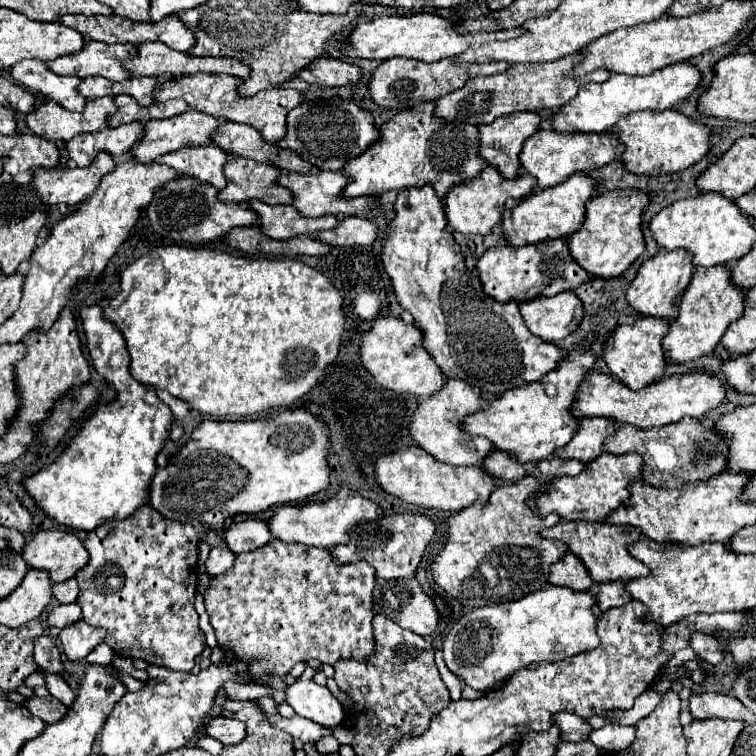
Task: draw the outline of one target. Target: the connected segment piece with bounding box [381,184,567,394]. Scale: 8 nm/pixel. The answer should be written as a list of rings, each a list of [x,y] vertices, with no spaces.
[[[425,184],[415,190],[401,190],[397,194],[393,210],[395,218],[389,222],[385,230],[385,242],[381,254],[383,268],[393,282],[393,290],[401,308],[411,312],[411,316],[415,318],[413,324],[423,334],[423,348],[433,356],[433,360],[447,378],[461,378],[475,390],[501,394],[505,390],[519,388],[523,382],[527,384],[539,382],[547,372],[559,366],[559,362],[567,356],[567,350],[551,342],[543,342],[541,338],[531,334],[519,314],[517,304],[513,302],[499,304],[479,290],[481,282],[477,278],[477,272],[465,268],[465,260],[461,256],[457,242],[449,232],[445,232],[447,226],[445,208],[431,184]]]

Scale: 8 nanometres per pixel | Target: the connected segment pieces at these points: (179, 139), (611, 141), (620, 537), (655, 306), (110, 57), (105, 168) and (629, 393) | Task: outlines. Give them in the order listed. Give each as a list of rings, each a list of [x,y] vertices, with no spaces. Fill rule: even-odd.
[[[187,110],[179,116],[173,116],[173,118],[167,118],[167,120],[153,120],[153,122],[145,122],[143,124],[143,138],[129,150],[129,154],[141,162],[141,164],[147,164],[147,162],[153,162],[157,156],[161,154],[169,154],[169,152],[175,152],[183,146],[205,146],[205,144],[211,144],[209,138],[213,134],[213,130],[223,122],[223,118],[213,118],[209,114],[203,114],[203,112],[195,112],[195,110]]]
[[[539,130],[531,138],[525,140],[523,150],[519,154],[521,168],[537,178],[539,188],[551,188],[565,182],[569,176],[577,172],[597,170],[611,160],[621,158],[621,142],[613,132],[605,134],[553,134],[553,130]]]
[[[559,522],[553,528],[541,530],[541,536],[565,542],[567,550],[583,562],[583,566],[587,568],[587,572],[595,584],[609,582],[609,580],[627,582],[629,578],[639,578],[639,576],[647,574],[645,564],[633,560],[627,552],[627,544],[637,542],[637,538],[641,536],[641,530],[637,530],[637,528],[615,526],[615,524],[607,524],[607,522]]]
[[[673,250],[673,252],[657,252],[653,258],[645,260],[635,276],[635,280],[629,284],[625,292],[625,300],[629,306],[643,314],[643,316],[655,316],[655,318],[665,318],[671,320],[677,316],[677,306],[675,298],[685,290],[689,284],[689,278],[693,276],[693,264],[691,264],[691,254],[685,250]]]
[[[85,42],[83,48],[75,54],[69,56],[61,56],[57,60],[49,60],[45,66],[49,70],[53,70],[55,74],[69,74],[69,76],[77,76],[77,78],[87,78],[87,76],[103,76],[109,78],[113,82],[123,82],[129,72],[121,66],[121,62],[125,58],[133,58],[133,48],[137,50],[137,46],[129,46],[129,44],[105,44],[105,42]]]
[[[97,154],[85,168],[51,168],[33,172],[33,188],[45,208],[55,204],[75,206],[87,200],[99,186],[101,178],[115,170],[111,154]]]
[[[589,370],[583,378],[577,398],[573,402],[573,416],[575,418],[609,418],[619,424],[631,424],[637,428],[653,428],[679,422],[681,418],[701,418],[705,412],[717,408],[725,400],[725,388],[715,376],[703,372],[689,372],[689,374],[673,374],[661,378],[657,382],[647,384],[641,390],[629,390],[625,384],[617,382],[609,374]]]

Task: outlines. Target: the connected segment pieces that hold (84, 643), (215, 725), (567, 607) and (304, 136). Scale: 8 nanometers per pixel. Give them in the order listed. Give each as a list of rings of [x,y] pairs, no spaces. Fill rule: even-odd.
[[[79,620],[79,622],[65,626],[59,638],[63,642],[63,648],[69,660],[83,660],[97,644],[103,642],[105,630]]]
[[[215,716],[207,722],[203,732],[207,736],[213,736],[215,740],[219,740],[221,744],[237,744],[245,736],[245,724],[237,722],[237,720],[231,720],[231,718]]]
[[[545,586],[543,590],[537,590],[511,604],[497,604],[473,610],[465,614],[459,622],[455,622],[453,628],[447,632],[443,640],[445,664],[455,676],[459,676],[459,680],[469,684],[471,688],[477,690],[497,688],[503,680],[511,678],[519,668],[527,668],[529,664],[537,662],[559,662],[575,654],[581,654],[583,650],[595,648],[599,642],[595,630],[597,616],[593,614],[591,608],[593,608],[593,594],[589,592],[573,592],[569,588]]]
[[[329,98],[329,100],[305,100],[287,114],[287,134],[277,142],[279,148],[297,152],[317,170],[341,170],[347,160],[363,154],[371,144],[381,138],[379,128],[373,122],[369,110],[359,108],[355,102]]]

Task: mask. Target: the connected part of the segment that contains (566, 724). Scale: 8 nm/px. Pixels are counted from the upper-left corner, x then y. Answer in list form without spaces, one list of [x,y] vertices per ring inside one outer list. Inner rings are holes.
[[[553,714],[553,724],[561,730],[559,738],[565,742],[587,740],[587,734],[591,732],[587,720],[577,718],[577,714]]]

